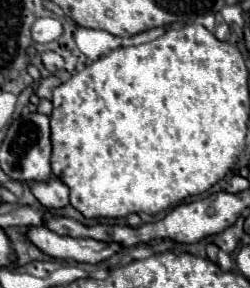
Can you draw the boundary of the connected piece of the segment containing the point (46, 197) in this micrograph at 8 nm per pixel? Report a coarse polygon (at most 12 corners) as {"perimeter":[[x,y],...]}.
{"perimeter":[[57,177],[31,183],[45,209],[69,205],[69,189]]}

